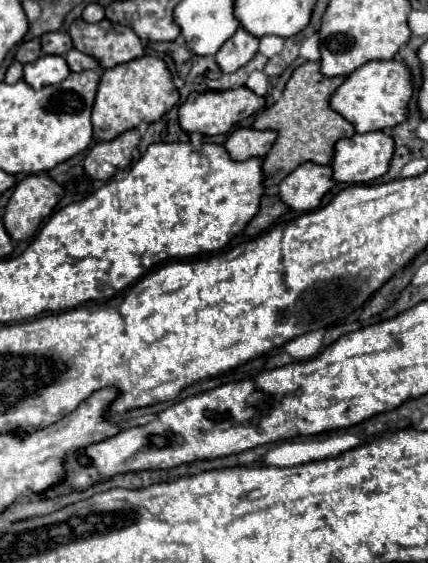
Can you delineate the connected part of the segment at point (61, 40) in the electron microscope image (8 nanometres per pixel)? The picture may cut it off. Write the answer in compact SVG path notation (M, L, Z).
M49 32L41 36L41 52L43 54L67 54L71 50L71 38L67 38L67 32Z

